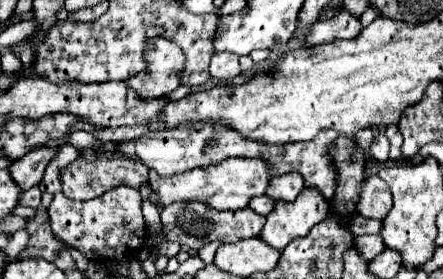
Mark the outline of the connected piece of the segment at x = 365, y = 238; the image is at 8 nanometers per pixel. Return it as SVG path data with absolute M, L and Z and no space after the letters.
M361 235L357 237L357 249L361 251L361 255L371 261L373 257L377 257L377 253L381 253L385 249L385 243L379 235Z

